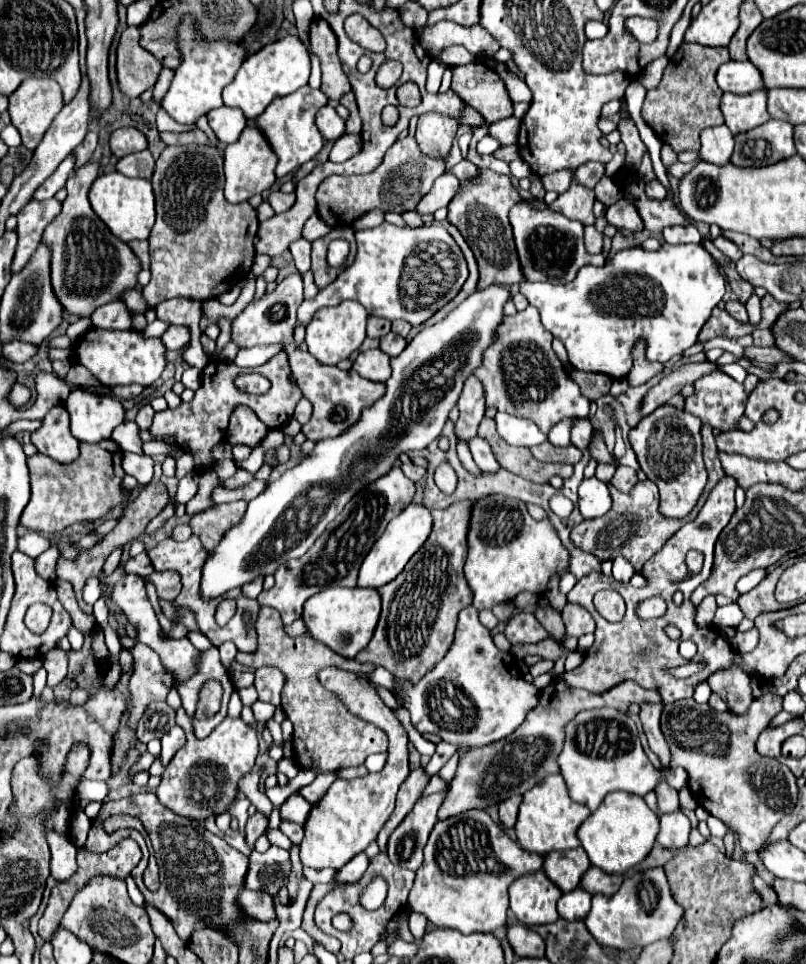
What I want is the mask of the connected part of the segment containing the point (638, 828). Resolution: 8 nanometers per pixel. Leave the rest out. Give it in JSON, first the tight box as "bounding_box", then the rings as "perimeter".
{"bounding_box":[578,791,660,875],"perimeter":[[[626,791],[608,793],[604,803],[580,825],[578,839],[590,857],[590,863],[610,875],[622,875],[648,857],[660,831],[658,815],[638,795]]]}

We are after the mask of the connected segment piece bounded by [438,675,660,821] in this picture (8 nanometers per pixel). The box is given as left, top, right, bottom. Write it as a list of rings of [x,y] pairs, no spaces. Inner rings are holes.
[[[552,675],[552,681],[546,691],[548,695],[540,693],[538,707],[534,707],[534,711],[526,715],[524,723],[508,739],[500,739],[500,743],[470,749],[462,755],[456,777],[448,785],[446,799],[438,811],[440,821],[460,815],[460,811],[464,813],[470,809],[486,809],[488,805],[500,803],[512,795],[524,795],[546,775],[560,773],[556,759],[564,745],[564,727],[578,715],[578,711],[612,707],[626,713],[630,703],[660,703],[660,695],[656,691],[648,691],[632,681],[624,681],[620,683],[620,687],[612,687],[612,691],[596,695],[584,689],[568,687],[560,675]]]

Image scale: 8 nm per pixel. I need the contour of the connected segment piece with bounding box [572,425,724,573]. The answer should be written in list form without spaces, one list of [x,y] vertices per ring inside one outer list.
[[[702,425],[702,443],[704,443],[704,463],[706,463],[706,469],[708,469],[708,485],[706,485],[704,493],[700,495],[696,507],[686,517],[668,519],[666,515],[660,515],[660,511],[658,511],[658,487],[650,479],[636,483],[632,487],[632,491],[628,491],[628,493],[622,493],[614,485],[608,483],[608,489],[610,489],[610,495],[612,495],[612,501],[614,501],[612,509],[602,517],[586,519],[580,525],[576,525],[572,529],[572,541],[578,547],[582,547],[584,551],[596,555],[600,561],[624,557],[624,559],[628,559],[632,563],[636,573],[642,573],[644,563],[656,551],[660,551],[660,547],[666,543],[666,539],[672,537],[682,525],[686,525],[688,521],[696,519],[696,515],[702,509],[708,493],[724,477],[724,469],[722,469],[720,459],[718,459],[718,449],[716,449],[716,441],[714,441],[714,435],[712,435],[712,427],[708,427],[708,425]]]

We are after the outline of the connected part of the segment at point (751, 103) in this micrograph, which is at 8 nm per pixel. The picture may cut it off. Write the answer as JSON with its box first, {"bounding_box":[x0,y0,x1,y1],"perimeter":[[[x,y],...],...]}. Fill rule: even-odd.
{"bounding_box":[720,91,770,135],"perimeter":[[[754,91],[752,95],[724,93],[720,109],[724,113],[728,129],[734,135],[746,133],[770,119],[766,109],[766,91]]]}

